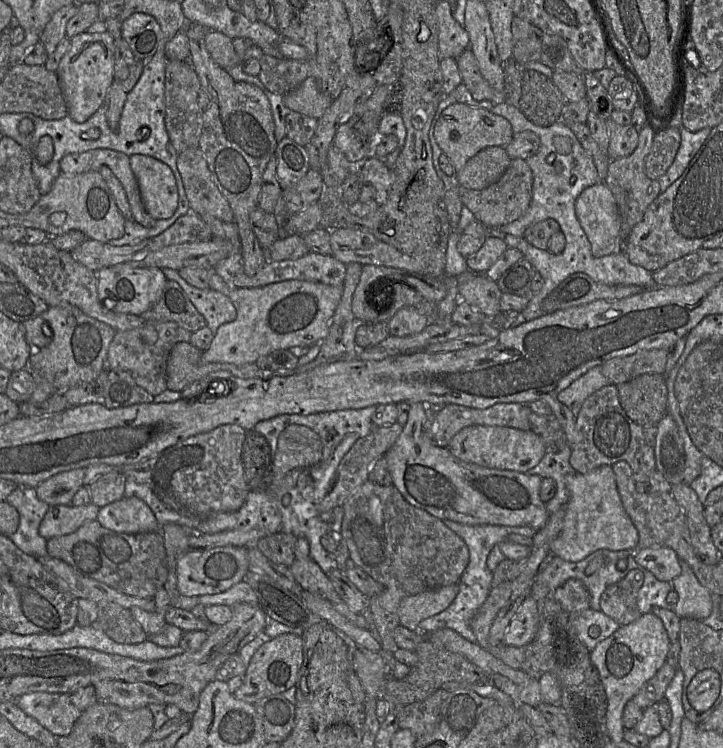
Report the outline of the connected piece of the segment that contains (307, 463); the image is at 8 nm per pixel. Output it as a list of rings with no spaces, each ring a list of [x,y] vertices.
[[[371,405],[359,409],[344,409],[331,412],[320,412],[309,415],[282,414],[268,420],[260,421],[253,431],[265,437],[271,449],[272,481],[265,491],[252,491],[246,498],[242,510],[237,513],[222,513],[202,523],[201,533],[216,533],[226,530],[248,531],[262,530],[268,535],[276,533],[293,534],[297,538],[305,538],[309,543],[309,558],[319,565],[325,574],[329,574],[334,566],[333,555],[321,544],[322,536],[331,532],[331,525],[317,512],[317,506],[330,490],[340,461],[352,445],[373,430],[372,415],[376,406]]]

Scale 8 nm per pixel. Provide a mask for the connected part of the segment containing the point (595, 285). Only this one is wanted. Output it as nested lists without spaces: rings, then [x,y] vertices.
[[[575,273],[560,283],[542,302],[544,314],[574,306],[591,303],[599,299],[622,299],[642,292],[634,285],[606,285],[594,281],[588,275]]]

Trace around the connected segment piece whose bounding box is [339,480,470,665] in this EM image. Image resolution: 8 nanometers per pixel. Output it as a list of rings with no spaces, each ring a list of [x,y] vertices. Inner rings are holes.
[[[368,480],[346,499],[342,508],[344,516],[339,541],[344,541],[347,545],[353,564],[383,586],[380,594],[369,598],[369,619],[379,633],[381,654],[387,665],[398,649],[393,634],[395,628],[400,625],[400,602],[407,596],[457,584],[469,563],[469,549],[463,539],[449,529],[443,520],[411,505],[393,484],[382,486]]]

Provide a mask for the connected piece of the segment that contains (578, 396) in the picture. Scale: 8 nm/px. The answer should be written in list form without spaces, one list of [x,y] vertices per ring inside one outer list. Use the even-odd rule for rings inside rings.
[[[593,367],[558,394],[558,400],[568,407],[576,417],[584,401],[602,387],[610,384],[601,367]]]

